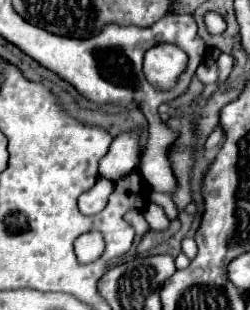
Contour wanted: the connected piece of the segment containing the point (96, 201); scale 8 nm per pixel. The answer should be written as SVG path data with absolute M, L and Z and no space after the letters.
M101 179L93 189L85 191L79 197L79 211L85 213L85 215L99 213L107 205L109 193L111 193L111 183L107 179Z

